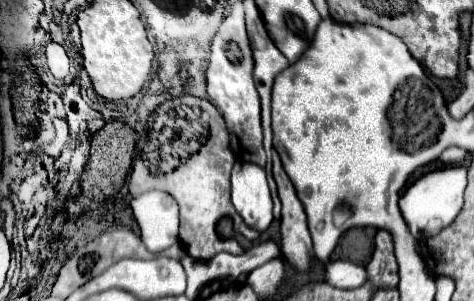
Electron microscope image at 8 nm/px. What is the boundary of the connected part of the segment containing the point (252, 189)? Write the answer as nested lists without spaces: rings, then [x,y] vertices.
[[[237,161],[231,173],[231,199],[243,221],[255,231],[265,231],[273,221],[267,177],[261,167]]]

